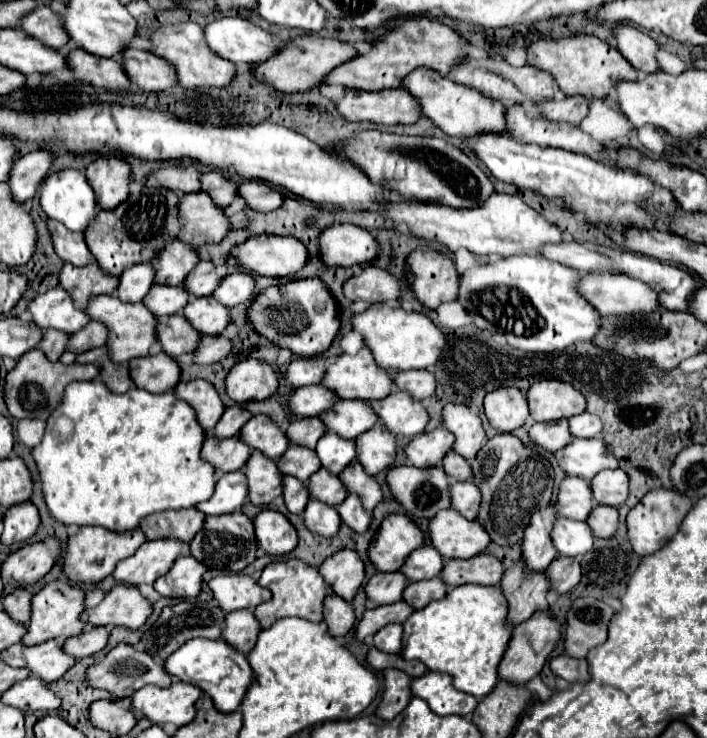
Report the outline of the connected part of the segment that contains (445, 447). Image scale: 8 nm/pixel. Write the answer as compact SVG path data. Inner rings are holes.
M434 428L432 432L414 436L410 444L404 448L404 454L416 468L440 466L446 452L452 450L452 444L454 436L446 428Z

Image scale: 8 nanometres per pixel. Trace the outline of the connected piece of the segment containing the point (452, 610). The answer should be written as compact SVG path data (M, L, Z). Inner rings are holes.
M462 584L422 610L414 610L402 624L406 660L420 660L428 670L452 676L452 684L466 694L484 698L498 684L498 664L506 652L512 632L504 624L508 602L496 586Z

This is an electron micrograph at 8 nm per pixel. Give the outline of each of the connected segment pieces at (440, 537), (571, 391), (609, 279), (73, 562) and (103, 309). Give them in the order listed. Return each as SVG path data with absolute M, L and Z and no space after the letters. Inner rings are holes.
M452 508L430 520L428 534L432 546L446 558L472 558L490 544L490 536L476 520L470 522Z
M540 380L526 394L530 416L534 422L550 422L582 414L586 410L584 396L566 382Z
M586 272L576 290L600 312L600 316L624 316L658 308L658 296L640 280L614 272Z
M84 526L84 528L80 528L80 532L70 536L68 542L66 542L66 556L64 556L62 572L74 584L78 584L78 582L98 584L108 574L112 574L118 560L132 556L142 542L146 542L146 538L144 538L140 528L118 534L118 532L110 532L106 528L100 528L100 526Z
M92 296L92 300L88 300L88 308L86 314L90 316L90 320L102 322L108 328L108 356L112 356L112 360L116 364L124 364L130 362L132 358L140 358L140 356L148 356L150 346L156 342L156 316L144 306L144 304L126 304L120 302L116 296Z

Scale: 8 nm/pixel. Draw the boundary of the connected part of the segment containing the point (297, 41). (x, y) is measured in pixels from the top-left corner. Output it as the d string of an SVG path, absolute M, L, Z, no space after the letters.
M300 36L290 40L278 54L274 54L264 64L258 64L252 72L258 76L258 80L266 80L280 92L308 92L312 88L318 88L336 66L352 60L356 54L356 48L348 42L320 36Z

